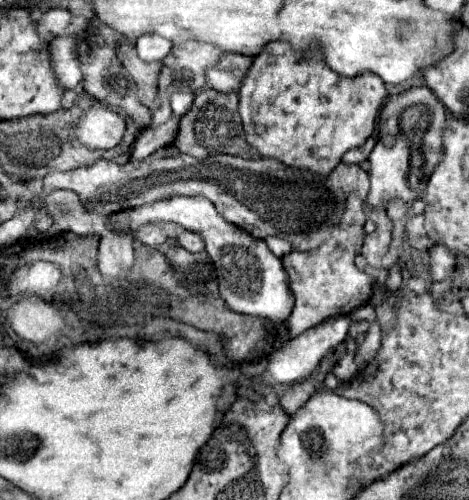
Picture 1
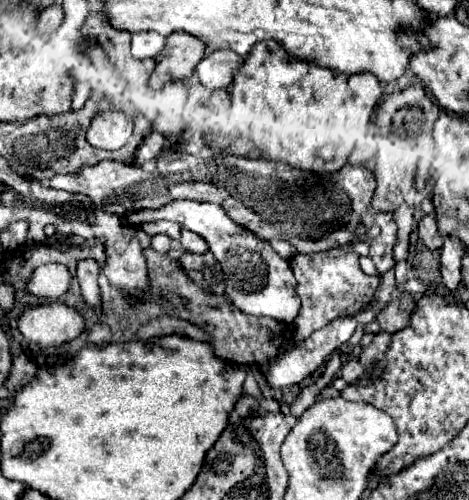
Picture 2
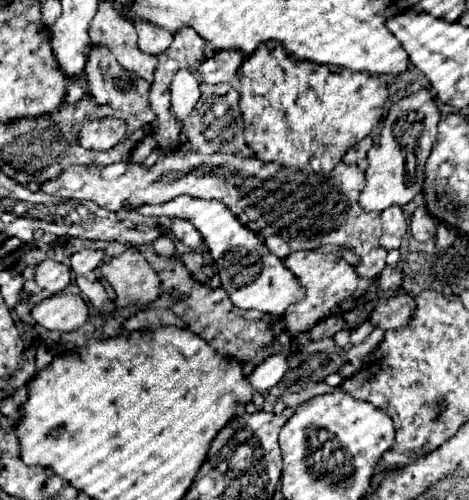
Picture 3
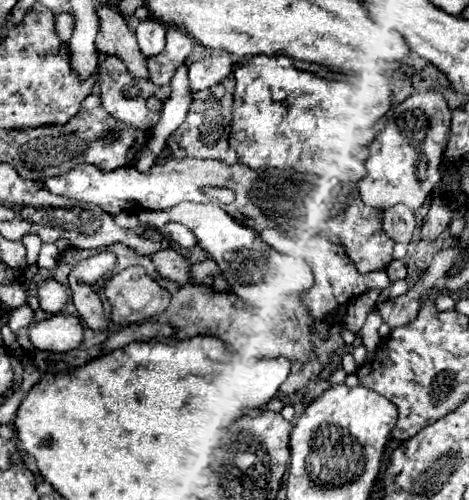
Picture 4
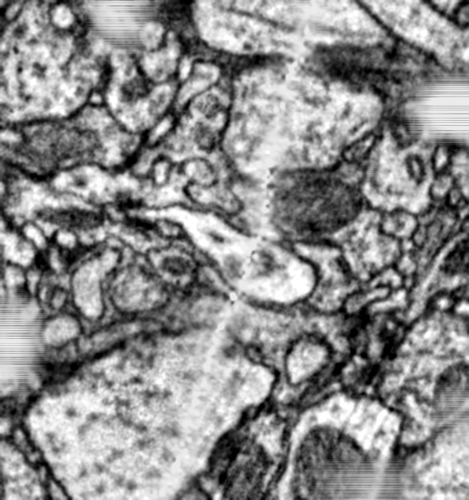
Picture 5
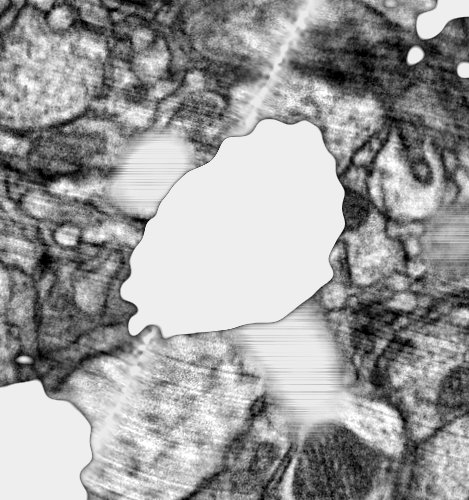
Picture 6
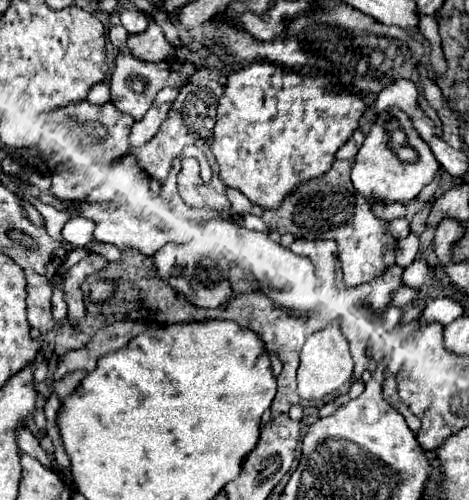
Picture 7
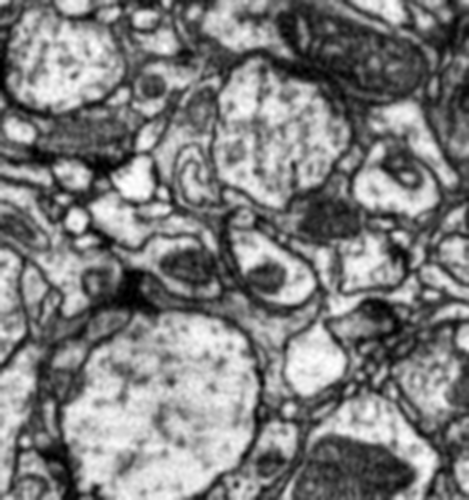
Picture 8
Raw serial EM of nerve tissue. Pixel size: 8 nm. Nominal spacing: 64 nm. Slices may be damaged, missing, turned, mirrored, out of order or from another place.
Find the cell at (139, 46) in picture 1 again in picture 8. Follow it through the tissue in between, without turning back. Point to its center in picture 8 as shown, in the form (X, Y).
(145, 19)

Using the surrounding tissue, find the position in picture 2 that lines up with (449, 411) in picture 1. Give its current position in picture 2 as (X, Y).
(455, 413)

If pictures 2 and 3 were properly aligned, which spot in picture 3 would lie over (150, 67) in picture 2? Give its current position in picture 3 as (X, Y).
(157, 67)

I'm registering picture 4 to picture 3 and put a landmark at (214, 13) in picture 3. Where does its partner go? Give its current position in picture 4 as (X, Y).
(210, 17)

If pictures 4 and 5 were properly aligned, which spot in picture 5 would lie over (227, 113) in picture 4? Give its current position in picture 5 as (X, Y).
(226, 118)

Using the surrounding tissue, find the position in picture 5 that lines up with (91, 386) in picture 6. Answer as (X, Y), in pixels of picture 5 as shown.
(92, 387)

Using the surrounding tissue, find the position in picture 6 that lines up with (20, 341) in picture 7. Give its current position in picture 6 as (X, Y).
(3, 341)

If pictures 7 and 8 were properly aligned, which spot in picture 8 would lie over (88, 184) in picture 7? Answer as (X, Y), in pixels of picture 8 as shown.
(84, 180)

